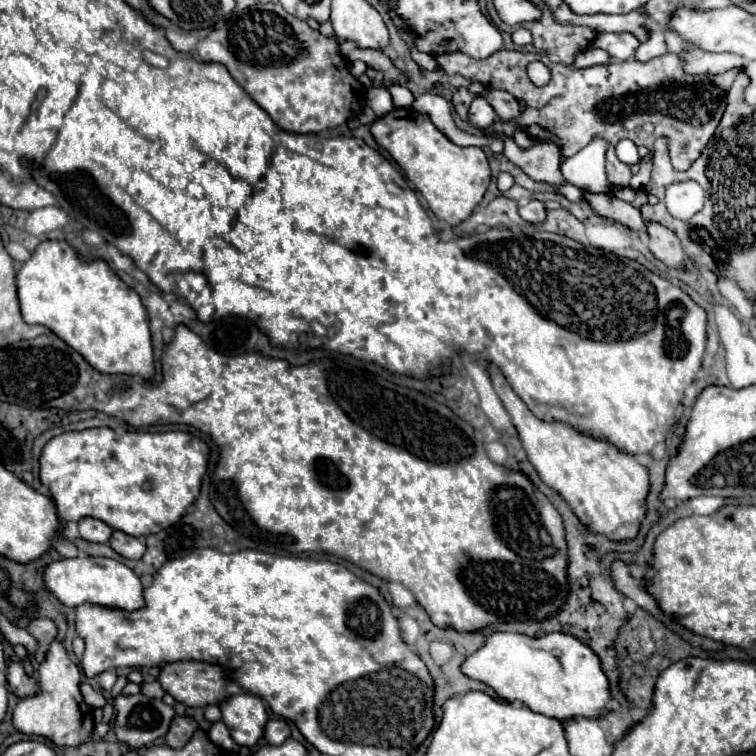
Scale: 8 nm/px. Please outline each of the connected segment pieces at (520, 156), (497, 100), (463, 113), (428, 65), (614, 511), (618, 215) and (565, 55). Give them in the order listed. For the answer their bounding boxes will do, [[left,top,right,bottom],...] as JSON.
[[488,134,564,184],[470,82,522,122],[452,88,474,121],[411,48,439,71],[488,366,650,542],[582,190,646,232],[522,16,596,66]]

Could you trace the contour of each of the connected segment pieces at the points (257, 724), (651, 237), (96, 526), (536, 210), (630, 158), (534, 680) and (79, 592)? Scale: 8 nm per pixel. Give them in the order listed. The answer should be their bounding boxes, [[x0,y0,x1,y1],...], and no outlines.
[[220,694,268,746],[646,220,688,268],[78,518,112,542],[520,200,546,224],[615,139,640,166],[462,632,612,722],[44,558,144,610]]

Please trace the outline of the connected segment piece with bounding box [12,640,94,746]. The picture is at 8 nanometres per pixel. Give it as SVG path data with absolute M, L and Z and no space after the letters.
M54 640L50 644L46 660L40 664L38 670L38 684L40 694L32 698L24 698L18 702L14 710L14 726L28 736L42 736L52 740L58 746L80 746L88 740L92 740L94 732L94 720L92 720L92 708L84 702L80 684L82 676L78 666L66 656L64 646Z

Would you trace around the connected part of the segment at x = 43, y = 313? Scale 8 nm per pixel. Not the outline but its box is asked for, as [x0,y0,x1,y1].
[16,240,154,376]

